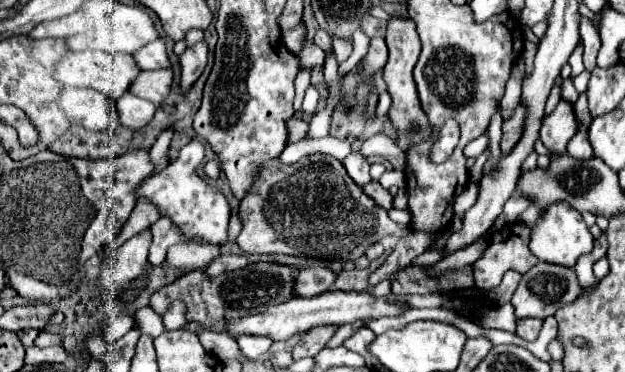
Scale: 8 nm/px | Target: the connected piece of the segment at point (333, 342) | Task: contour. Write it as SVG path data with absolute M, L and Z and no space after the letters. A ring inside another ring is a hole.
M360 319L353 323L339 326L333 337L327 343L326 347L333 349L343 345L344 341L352 336L358 329L364 327L368 320L370 319Z

